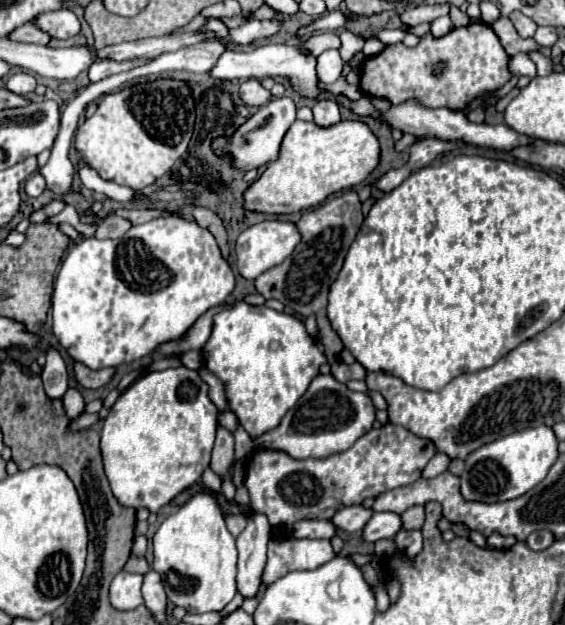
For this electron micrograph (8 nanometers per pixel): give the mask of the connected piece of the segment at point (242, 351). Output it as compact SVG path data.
M235 302L231 310L219 312L213 320L213 334L203 348L205 366L225 384L229 408L237 414L241 426L249 432L251 438L257 438L281 422L283 414L305 394L311 380L319 374L319 368L327 358L309 336L303 320L299 320L297 316L277 312L265 306Z

